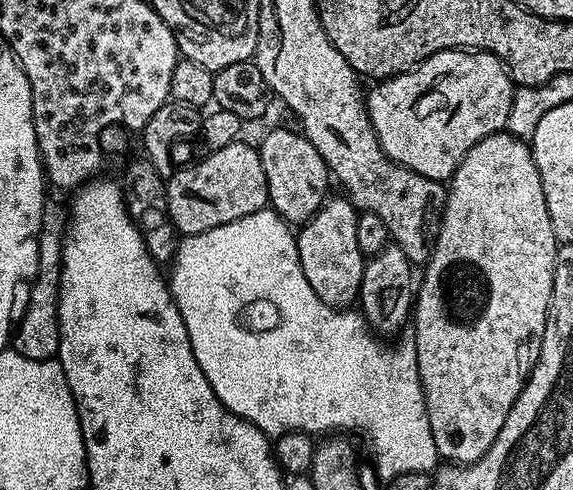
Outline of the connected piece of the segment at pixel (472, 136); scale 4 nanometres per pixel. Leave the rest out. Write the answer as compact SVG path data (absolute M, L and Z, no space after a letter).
M471 49L438 51L412 70L385 77L375 84L378 85L365 95L365 108L380 149L396 164L441 182L451 179L462 157L482 138L507 127L516 89L499 56Z

